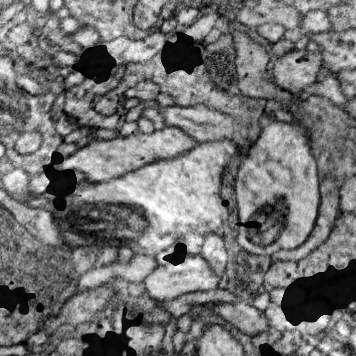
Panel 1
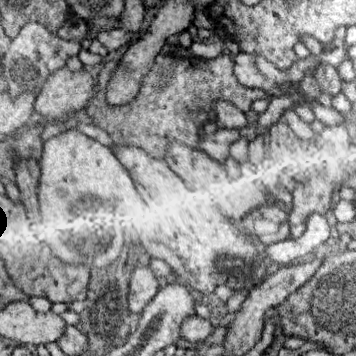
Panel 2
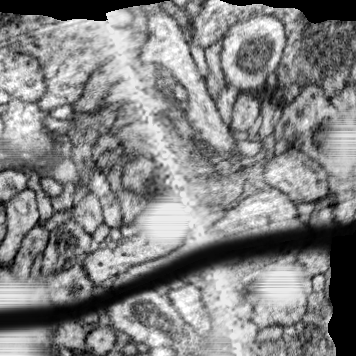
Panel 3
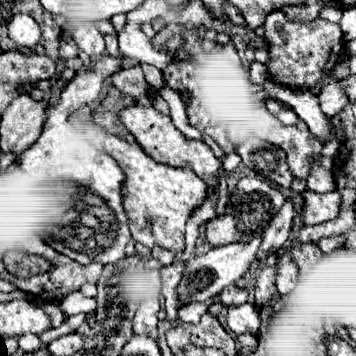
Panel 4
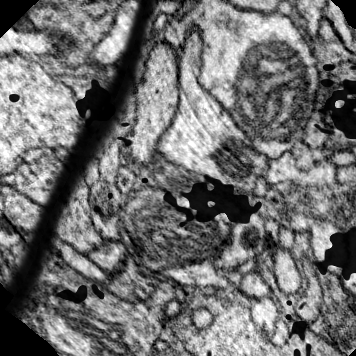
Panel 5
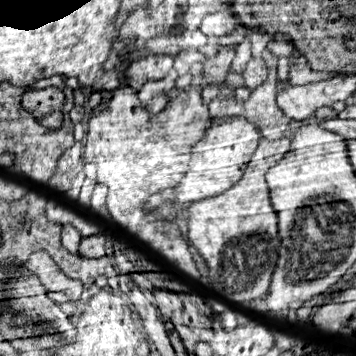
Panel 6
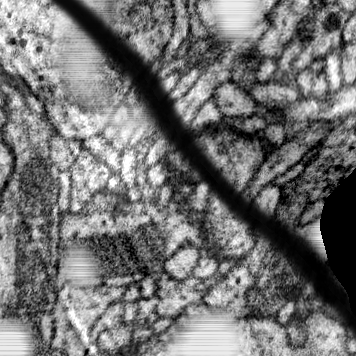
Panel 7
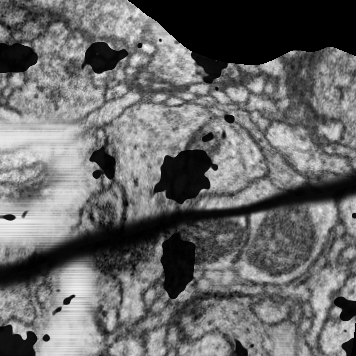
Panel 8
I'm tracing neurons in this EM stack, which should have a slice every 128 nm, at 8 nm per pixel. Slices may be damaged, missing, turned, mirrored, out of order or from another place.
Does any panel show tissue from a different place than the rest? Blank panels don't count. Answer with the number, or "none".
7

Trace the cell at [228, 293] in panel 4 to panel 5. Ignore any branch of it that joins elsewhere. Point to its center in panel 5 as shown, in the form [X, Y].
[255, 285]

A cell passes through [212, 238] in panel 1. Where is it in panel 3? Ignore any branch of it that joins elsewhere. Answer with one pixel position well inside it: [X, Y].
[187, 299]

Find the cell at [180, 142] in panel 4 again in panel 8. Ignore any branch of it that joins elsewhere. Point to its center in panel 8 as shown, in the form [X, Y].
[229, 154]

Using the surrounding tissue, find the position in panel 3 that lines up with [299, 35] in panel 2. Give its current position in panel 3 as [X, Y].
[53, 99]

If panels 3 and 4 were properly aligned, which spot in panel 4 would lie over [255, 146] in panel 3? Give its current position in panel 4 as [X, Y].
[78, 71]

